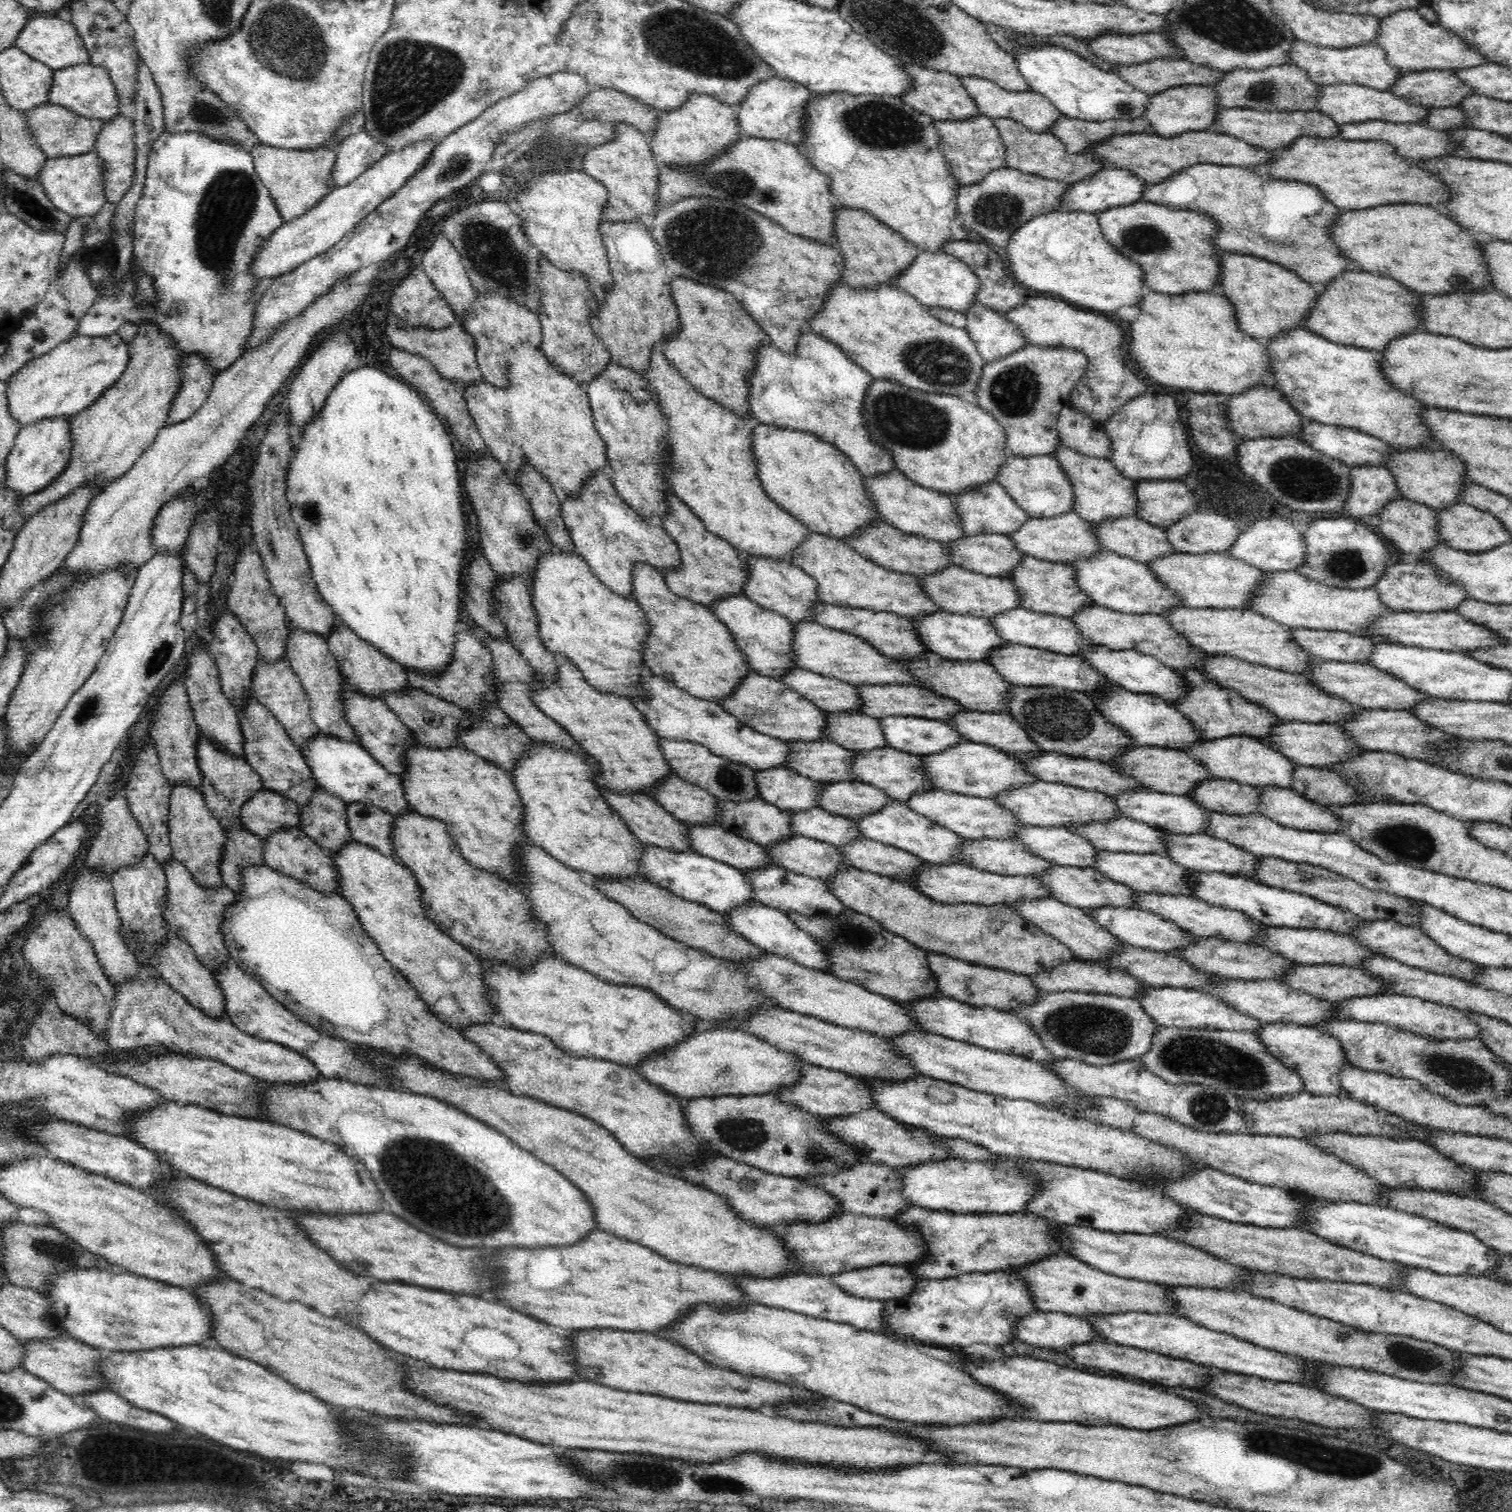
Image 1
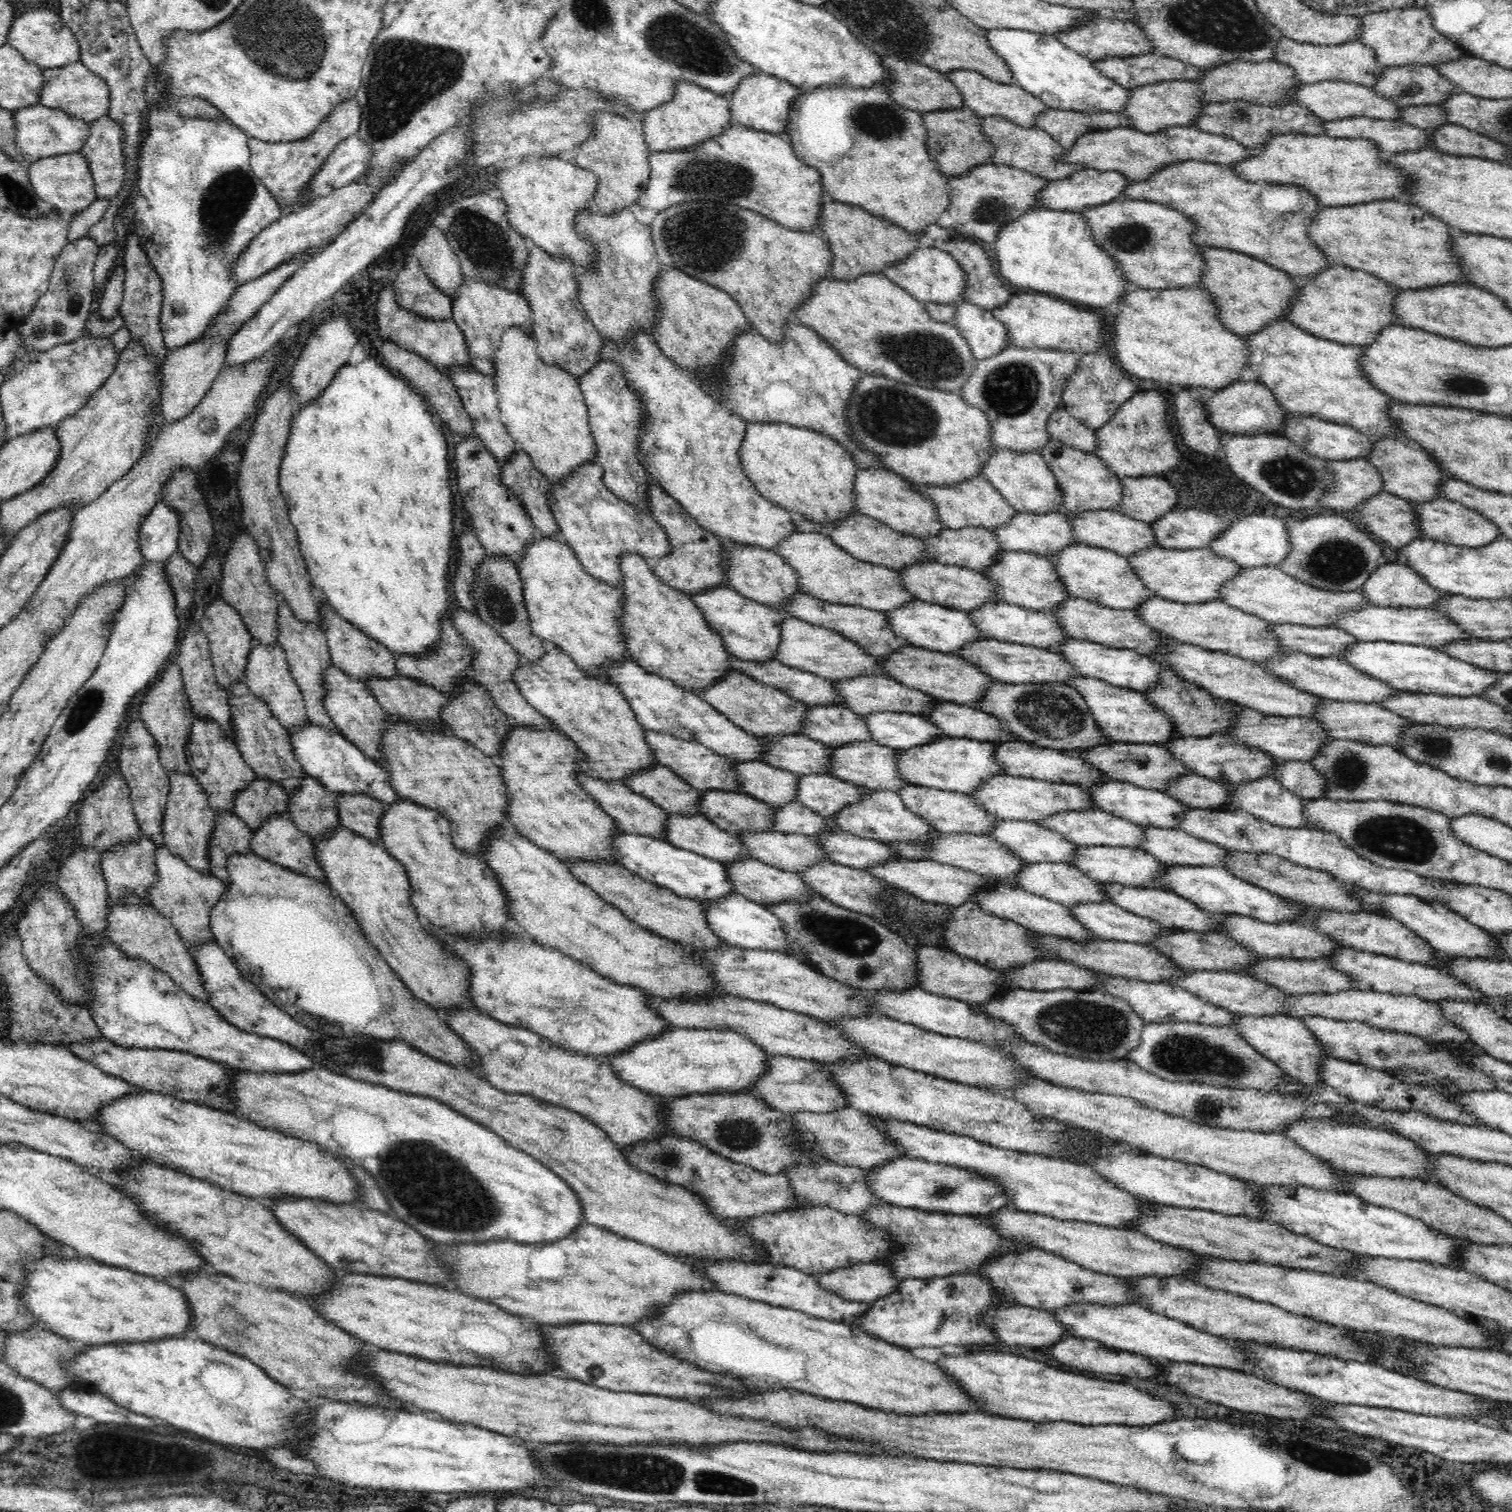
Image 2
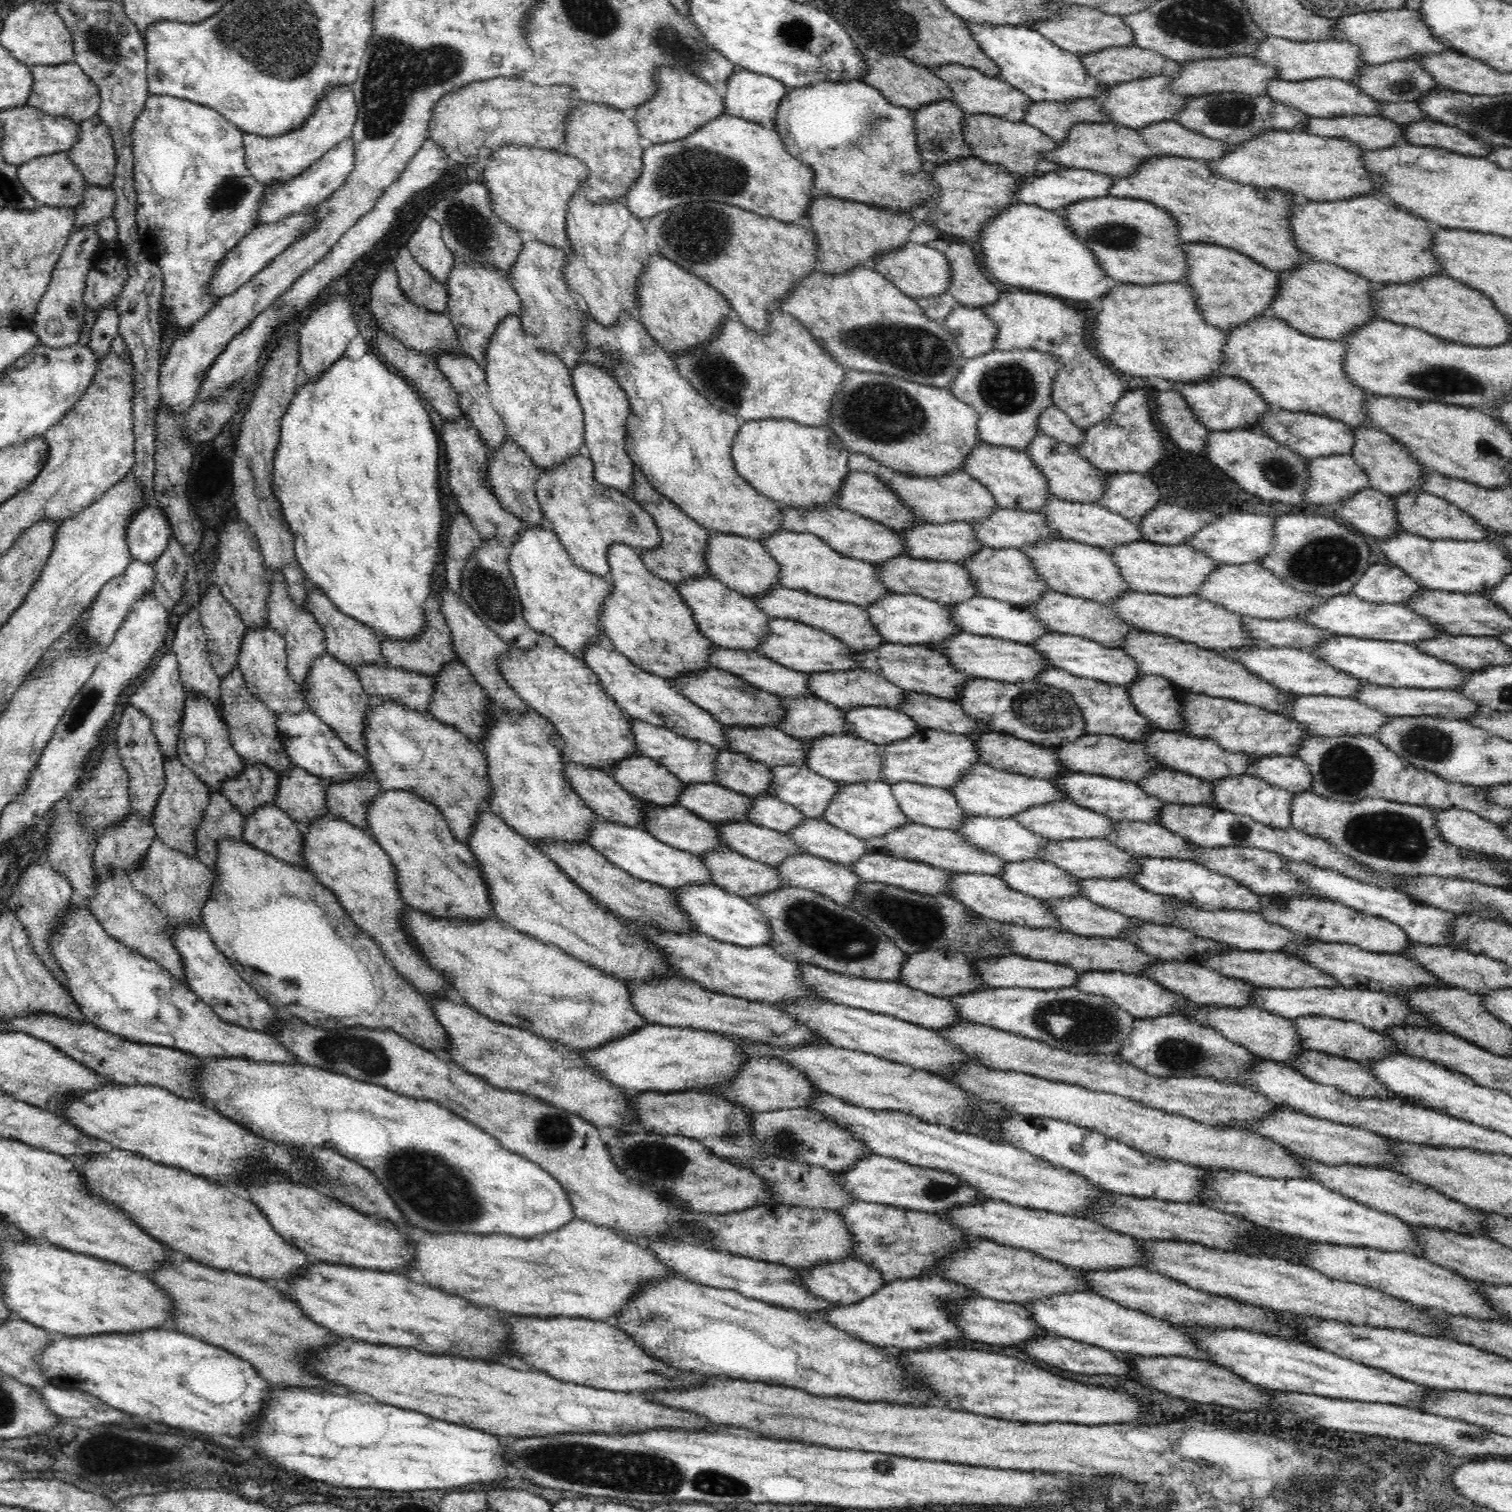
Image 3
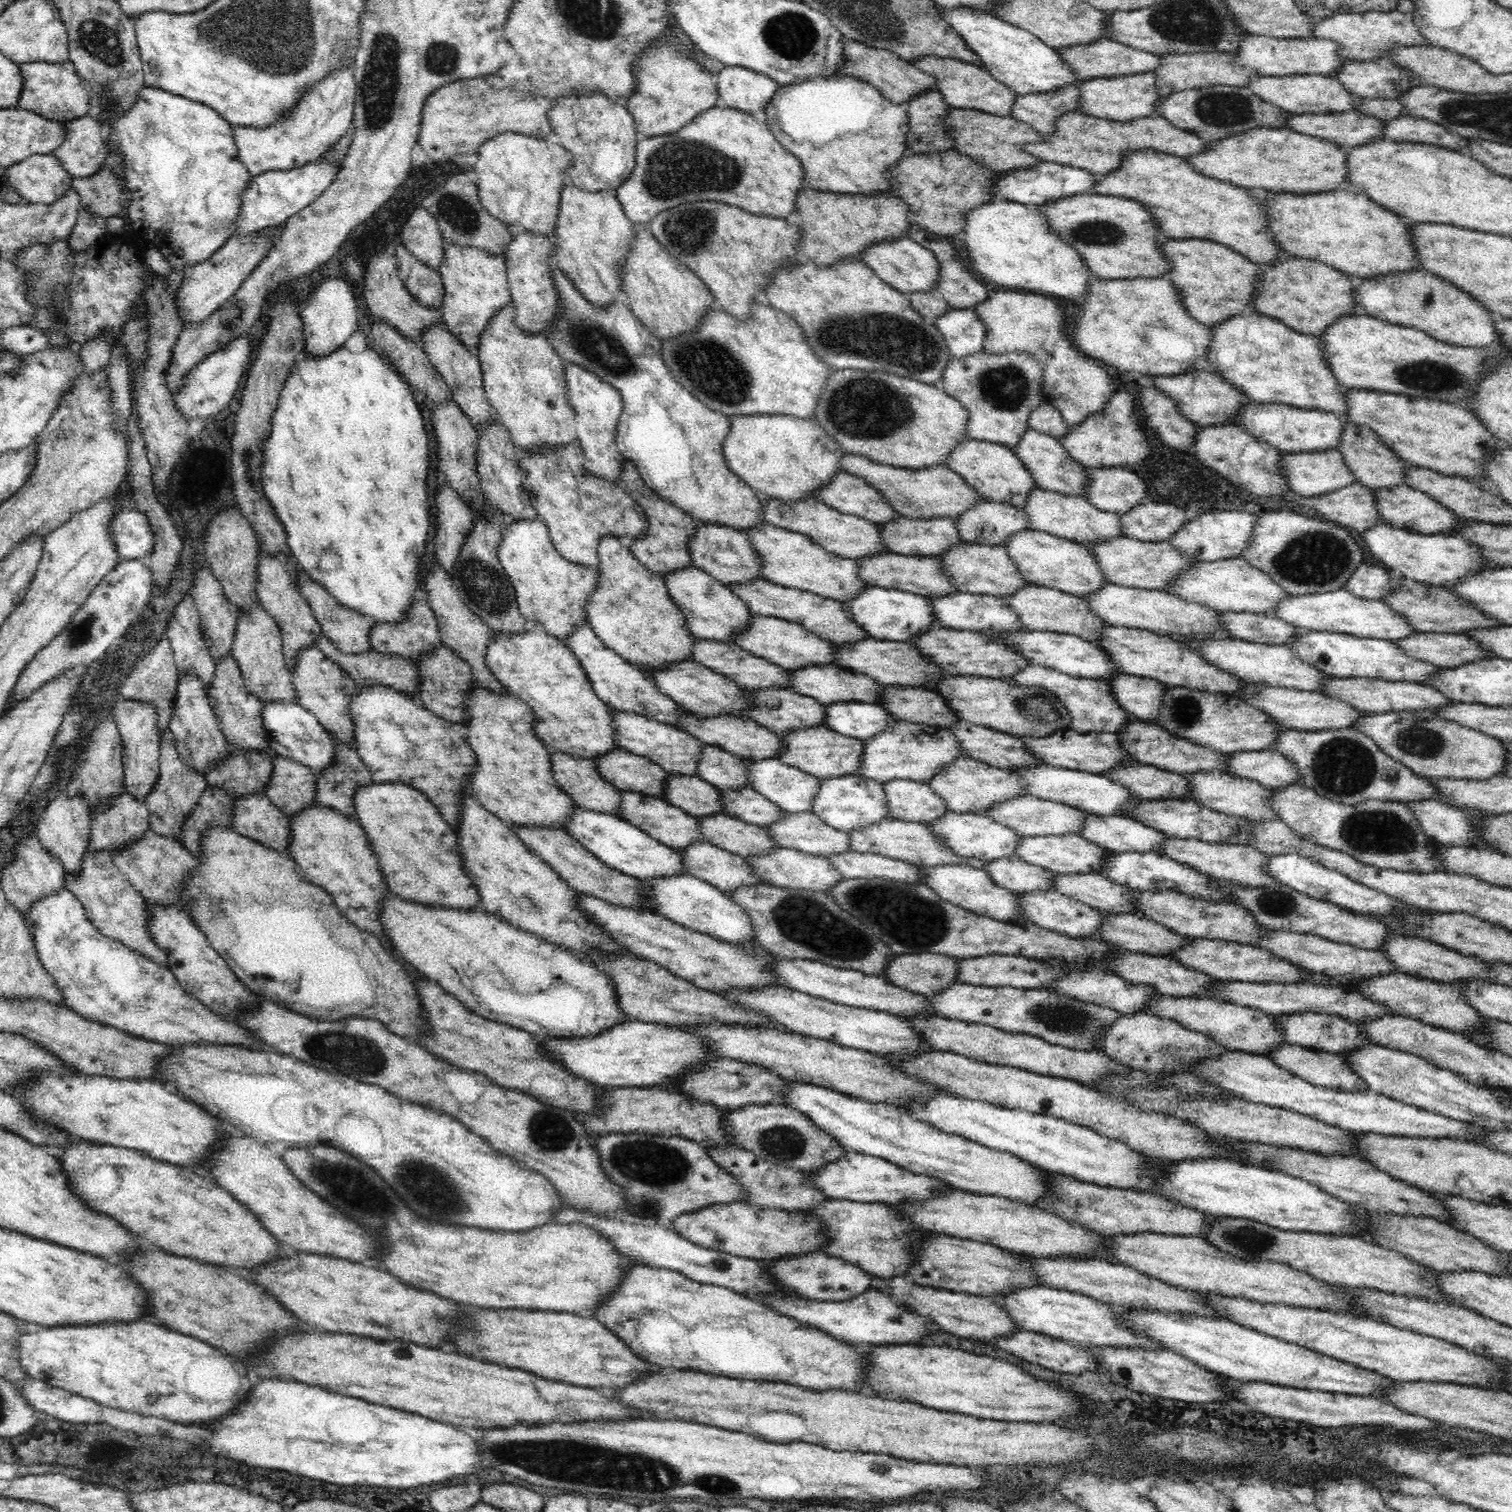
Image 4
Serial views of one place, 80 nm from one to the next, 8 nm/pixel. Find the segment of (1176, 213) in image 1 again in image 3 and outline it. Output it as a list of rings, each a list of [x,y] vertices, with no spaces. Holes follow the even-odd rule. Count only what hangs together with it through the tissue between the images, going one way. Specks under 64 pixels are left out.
[[[1110,195],[1078,201],[1056,212],[1066,217],[1065,221],[1073,230],[1073,235],[1094,253],[1102,270],[1105,270],[1105,273],[1116,282],[1139,285],[1184,282],[1187,273],[1185,254],[1181,247],[1184,242],[1181,242],[1179,238],[1179,226],[1176,219],[1169,212],[1150,202]]]

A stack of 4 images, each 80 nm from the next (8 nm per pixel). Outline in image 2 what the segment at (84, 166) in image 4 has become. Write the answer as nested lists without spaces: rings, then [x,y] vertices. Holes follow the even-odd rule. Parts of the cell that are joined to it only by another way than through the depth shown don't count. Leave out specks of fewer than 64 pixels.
[[[108,115],[101,116],[88,123],[90,125],[90,134],[85,145],[80,147],[79,153],[88,161],[87,165],[90,167],[98,196],[112,199],[117,197],[125,179],[126,159],[124,159],[123,155],[125,134],[121,124],[112,120]]]

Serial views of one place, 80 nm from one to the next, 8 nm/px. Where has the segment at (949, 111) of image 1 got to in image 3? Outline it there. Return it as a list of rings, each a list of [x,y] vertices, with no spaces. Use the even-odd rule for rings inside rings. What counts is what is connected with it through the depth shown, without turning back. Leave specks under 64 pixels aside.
[[[858,47],[867,66],[863,81],[877,88],[884,95],[884,98],[887,98],[888,102],[893,103],[894,106],[903,106],[914,110],[936,101],[951,100],[953,97],[946,82],[938,75],[932,74],[928,67],[914,64],[909,58],[902,55],[884,54],[875,48]]]

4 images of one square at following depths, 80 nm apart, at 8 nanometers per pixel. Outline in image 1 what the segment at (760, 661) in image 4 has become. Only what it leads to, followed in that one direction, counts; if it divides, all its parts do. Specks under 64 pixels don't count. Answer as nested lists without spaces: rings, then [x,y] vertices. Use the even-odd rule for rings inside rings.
[[[796,667],[780,680],[826,713],[861,713],[856,685]]]

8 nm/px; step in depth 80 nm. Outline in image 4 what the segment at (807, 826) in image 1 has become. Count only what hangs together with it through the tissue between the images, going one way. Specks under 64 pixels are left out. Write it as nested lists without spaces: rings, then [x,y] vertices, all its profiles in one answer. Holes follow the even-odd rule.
[[[750,787],[741,789],[719,789],[723,812],[731,817],[763,827],[785,820],[787,810],[764,798]]]

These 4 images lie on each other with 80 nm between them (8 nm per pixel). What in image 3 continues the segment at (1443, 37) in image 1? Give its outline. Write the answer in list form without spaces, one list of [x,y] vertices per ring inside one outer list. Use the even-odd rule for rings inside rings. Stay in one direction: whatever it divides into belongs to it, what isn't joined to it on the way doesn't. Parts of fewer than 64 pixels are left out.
[[[1406,6],[1398,10],[1372,10],[1372,12],[1342,16],[1338,19],[1336,31],[1338,32],[1336,32],[1335,38],[1338,41],[1354,42],[1360,47],[1359,56],[1368,65],[1379,65],[1390,61],[1406,60],[1414,55],[1429,55],[1451,50],[1432,35],[1430,29],[1422,21],[1422,14],[1419,10],[1410,10]]]

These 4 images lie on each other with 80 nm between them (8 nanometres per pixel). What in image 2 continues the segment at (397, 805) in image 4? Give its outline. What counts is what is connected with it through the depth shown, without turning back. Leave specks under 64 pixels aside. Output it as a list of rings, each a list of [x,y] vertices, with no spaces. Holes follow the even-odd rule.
[[[400,797],[392,804],[385,806],[383,815],[379,820],[379,837],[382,838],[382,845],[385,847],[385,850],[397,862],[400,862],[400,864],[404,866],[406,873],[408,873],[411,886],[410,903],[414,905],[414,909],[416,909],[416,913],[418,913],[419,922],[422,926],[431,926],[431,929],[434,931],[444,931],[445,934],[455,937],[463,937],[466,935],[470,935],[470,937],[485,937],[488,933],[503,933],[504,931],[509,933],[506,930],[506,924],[508,924],[508,920],[510,920],[510,917],[508,917],[508,901],[506,900],[506,895],[503,893],[503,888],[500,886],[500,883],[498,883],[498,879],[496,879],[496,875],[494,875],[494,872],[488,867],[488,864],[481,858],[465,854],[465,852],[459,850],[459,848],[454,845],[450,832],[450,821],[448,821],[444,815],[440,814],[440,812],[418,805],[418,803],[410,799]]]

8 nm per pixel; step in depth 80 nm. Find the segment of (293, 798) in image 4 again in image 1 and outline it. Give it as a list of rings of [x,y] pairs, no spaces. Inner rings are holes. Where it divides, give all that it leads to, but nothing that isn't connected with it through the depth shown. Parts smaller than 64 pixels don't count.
[[[318,787],[305,805],[299,805],[300,830],[328,854],[338,854],[342,847],[353,841],[347,821],[347,808],[347,803],[342,799]]]

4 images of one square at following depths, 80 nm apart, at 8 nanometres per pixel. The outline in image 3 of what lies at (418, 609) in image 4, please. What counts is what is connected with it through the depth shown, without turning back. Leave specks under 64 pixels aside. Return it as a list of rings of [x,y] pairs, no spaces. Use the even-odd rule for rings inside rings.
[[[425,610],[427,627],[424,627],[414,640],[393,640],[386,636],[378,637],[381,642],[381,653],[390,667],[400,667],[404,670],[416,671],[426,676],[437,675],[444,665],[454,662],[457,658],[451,632],[444,615],[438,610]]]

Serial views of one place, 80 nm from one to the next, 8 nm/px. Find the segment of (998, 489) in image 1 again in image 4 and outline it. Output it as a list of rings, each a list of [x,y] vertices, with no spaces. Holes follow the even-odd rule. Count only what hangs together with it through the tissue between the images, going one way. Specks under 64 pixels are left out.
[[[844,453],[840,466],[843,471],[859,476],[869,482],[870,486],[873,486],[884,496],[886,502],[890,503],[892,509],[899,512],[902,517],[918,519],[950,517],[956,519],[986,500],[984,497],[980,497],[957,472],[950,470],[947,465],[910,469],[879,463],[862,455]]]

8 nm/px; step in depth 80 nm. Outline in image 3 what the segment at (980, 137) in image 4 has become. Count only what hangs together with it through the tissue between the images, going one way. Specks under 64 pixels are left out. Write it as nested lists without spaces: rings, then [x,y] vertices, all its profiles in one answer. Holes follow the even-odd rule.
[[[966,113],[961,122],[965,141],[971,146],[972,157],[998,165],[1006,172],[1020,175],[1043,175],[1064,166],[1044,159],[1044,153],[1058,146],[1055,140],[1024,121],[1012,122],[991,114]]]

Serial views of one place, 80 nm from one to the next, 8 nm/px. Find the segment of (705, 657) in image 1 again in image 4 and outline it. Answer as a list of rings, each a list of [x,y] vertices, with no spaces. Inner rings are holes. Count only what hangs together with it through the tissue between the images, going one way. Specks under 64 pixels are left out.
[[[612,535],[601,536],[597,546],[598,582],[585,602],[587,622],[596,636],[616,654],[630,663],[640,665],[644,669],[663,669],[676,661],[692,661],[691,650],[696,644],[696,636],[688,629],[683,614],[673,603],[667,591],[666,583],[660,575],[647,569],[624,542]]]

